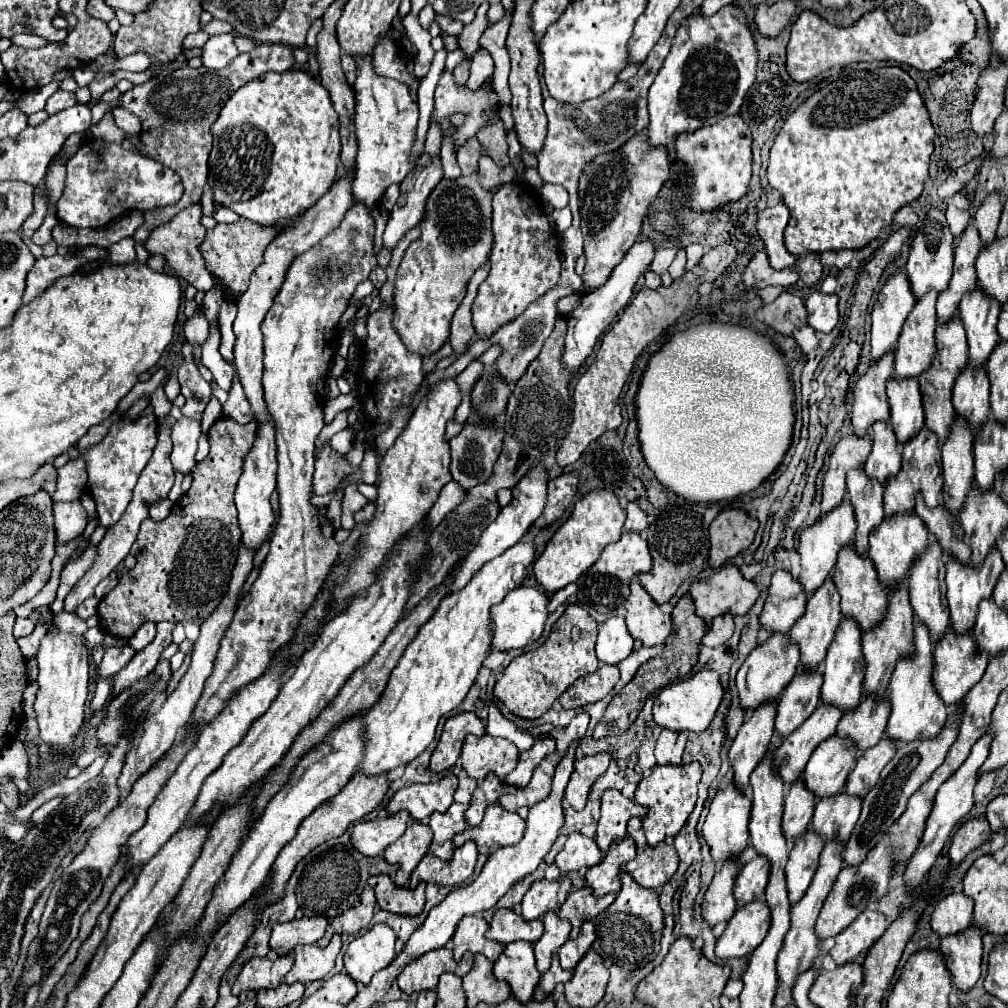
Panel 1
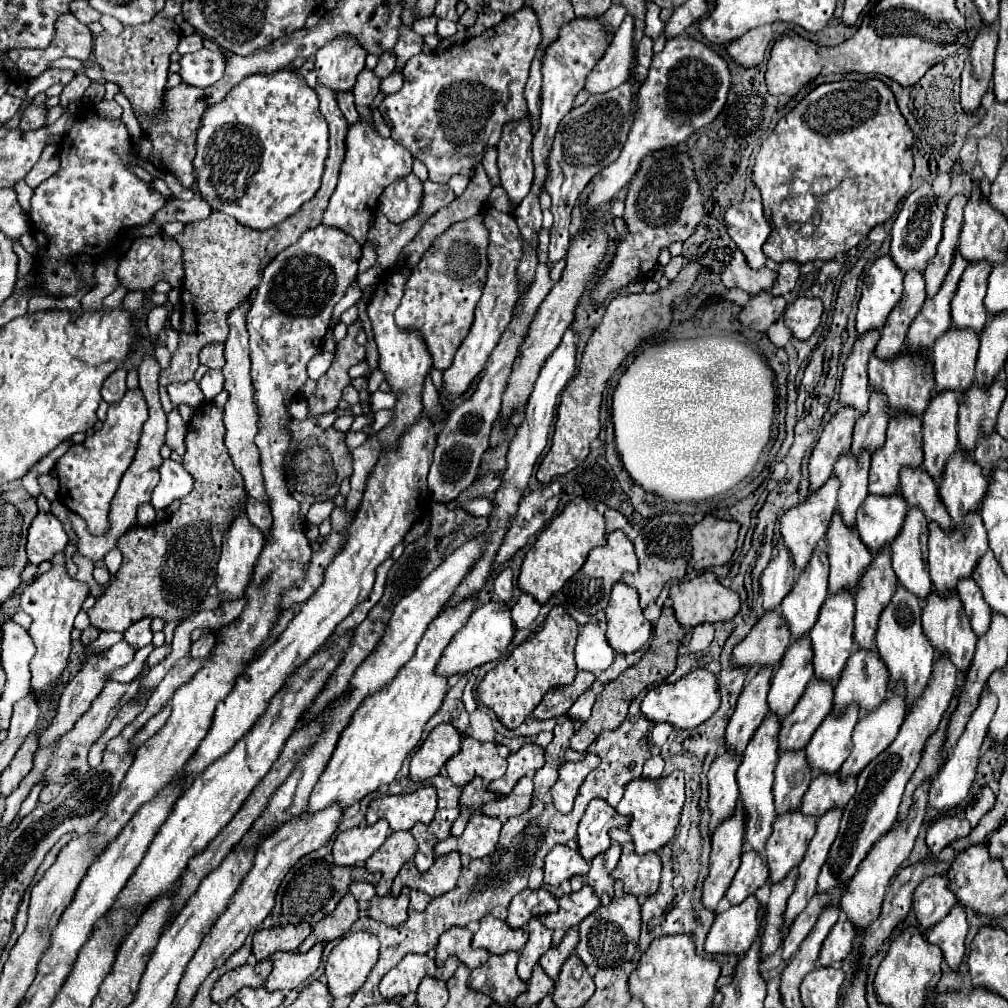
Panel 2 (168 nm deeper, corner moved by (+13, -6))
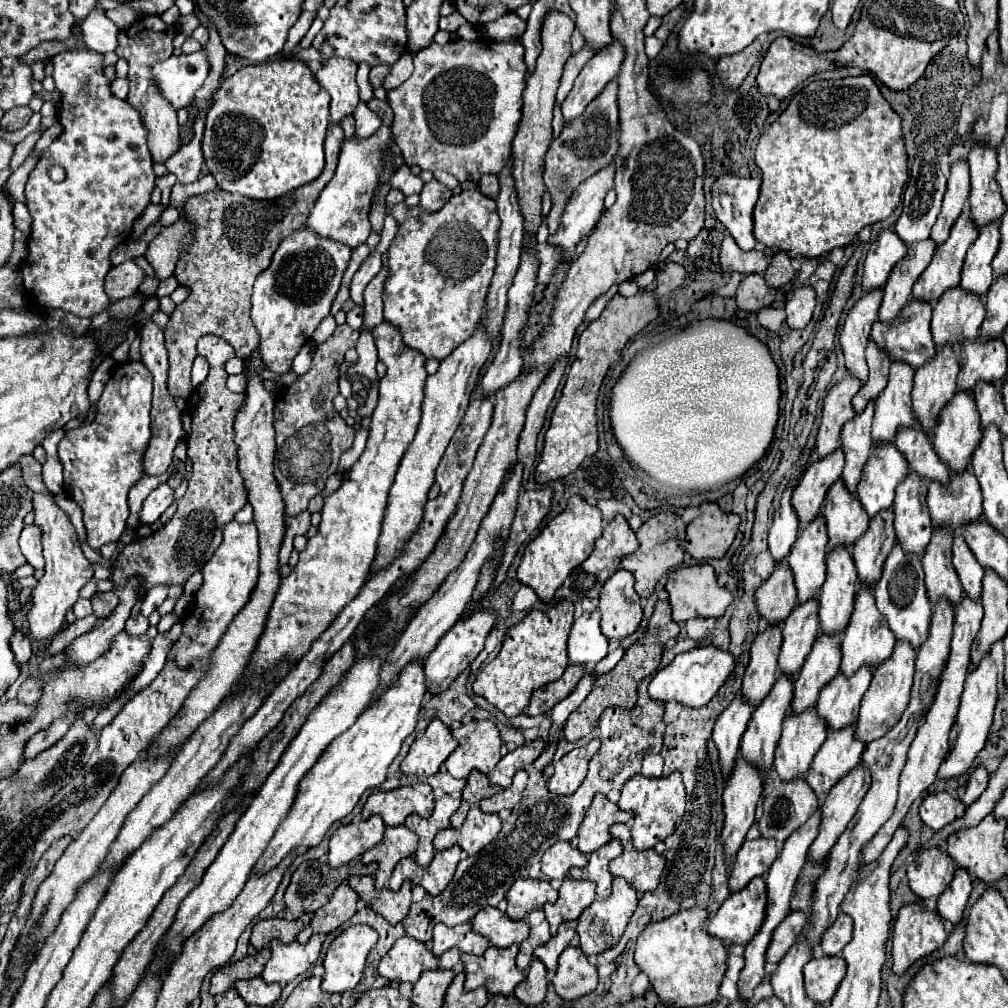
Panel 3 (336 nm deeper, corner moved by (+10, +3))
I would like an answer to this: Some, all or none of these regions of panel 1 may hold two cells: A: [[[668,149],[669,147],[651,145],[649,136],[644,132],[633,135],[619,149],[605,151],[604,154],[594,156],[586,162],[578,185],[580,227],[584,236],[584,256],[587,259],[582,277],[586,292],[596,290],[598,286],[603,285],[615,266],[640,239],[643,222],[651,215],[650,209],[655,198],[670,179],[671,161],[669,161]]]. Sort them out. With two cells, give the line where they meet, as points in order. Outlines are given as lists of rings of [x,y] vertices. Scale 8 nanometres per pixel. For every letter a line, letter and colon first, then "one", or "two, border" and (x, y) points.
A: one

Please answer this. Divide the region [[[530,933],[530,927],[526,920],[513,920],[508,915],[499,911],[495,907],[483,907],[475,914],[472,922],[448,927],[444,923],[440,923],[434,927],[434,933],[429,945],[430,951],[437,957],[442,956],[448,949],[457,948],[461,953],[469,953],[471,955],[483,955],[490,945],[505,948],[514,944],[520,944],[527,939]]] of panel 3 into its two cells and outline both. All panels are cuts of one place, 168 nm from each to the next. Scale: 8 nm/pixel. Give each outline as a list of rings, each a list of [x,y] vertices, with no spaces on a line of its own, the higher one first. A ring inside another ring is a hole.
[[[483,907],[472,919],[472,929],[489,939],[492,946],[505,948],[527,939],[530,927],[526,920],[513,920],[495,907]]]
[[[470,922],[455,925],[455,927],[448,927],[448,925],[440,923],[434,927],[429,948],[437,957],[452,948],[459,949],[462,954],[469,953],[481,956],[490,945],[489,939],[473,931]]]

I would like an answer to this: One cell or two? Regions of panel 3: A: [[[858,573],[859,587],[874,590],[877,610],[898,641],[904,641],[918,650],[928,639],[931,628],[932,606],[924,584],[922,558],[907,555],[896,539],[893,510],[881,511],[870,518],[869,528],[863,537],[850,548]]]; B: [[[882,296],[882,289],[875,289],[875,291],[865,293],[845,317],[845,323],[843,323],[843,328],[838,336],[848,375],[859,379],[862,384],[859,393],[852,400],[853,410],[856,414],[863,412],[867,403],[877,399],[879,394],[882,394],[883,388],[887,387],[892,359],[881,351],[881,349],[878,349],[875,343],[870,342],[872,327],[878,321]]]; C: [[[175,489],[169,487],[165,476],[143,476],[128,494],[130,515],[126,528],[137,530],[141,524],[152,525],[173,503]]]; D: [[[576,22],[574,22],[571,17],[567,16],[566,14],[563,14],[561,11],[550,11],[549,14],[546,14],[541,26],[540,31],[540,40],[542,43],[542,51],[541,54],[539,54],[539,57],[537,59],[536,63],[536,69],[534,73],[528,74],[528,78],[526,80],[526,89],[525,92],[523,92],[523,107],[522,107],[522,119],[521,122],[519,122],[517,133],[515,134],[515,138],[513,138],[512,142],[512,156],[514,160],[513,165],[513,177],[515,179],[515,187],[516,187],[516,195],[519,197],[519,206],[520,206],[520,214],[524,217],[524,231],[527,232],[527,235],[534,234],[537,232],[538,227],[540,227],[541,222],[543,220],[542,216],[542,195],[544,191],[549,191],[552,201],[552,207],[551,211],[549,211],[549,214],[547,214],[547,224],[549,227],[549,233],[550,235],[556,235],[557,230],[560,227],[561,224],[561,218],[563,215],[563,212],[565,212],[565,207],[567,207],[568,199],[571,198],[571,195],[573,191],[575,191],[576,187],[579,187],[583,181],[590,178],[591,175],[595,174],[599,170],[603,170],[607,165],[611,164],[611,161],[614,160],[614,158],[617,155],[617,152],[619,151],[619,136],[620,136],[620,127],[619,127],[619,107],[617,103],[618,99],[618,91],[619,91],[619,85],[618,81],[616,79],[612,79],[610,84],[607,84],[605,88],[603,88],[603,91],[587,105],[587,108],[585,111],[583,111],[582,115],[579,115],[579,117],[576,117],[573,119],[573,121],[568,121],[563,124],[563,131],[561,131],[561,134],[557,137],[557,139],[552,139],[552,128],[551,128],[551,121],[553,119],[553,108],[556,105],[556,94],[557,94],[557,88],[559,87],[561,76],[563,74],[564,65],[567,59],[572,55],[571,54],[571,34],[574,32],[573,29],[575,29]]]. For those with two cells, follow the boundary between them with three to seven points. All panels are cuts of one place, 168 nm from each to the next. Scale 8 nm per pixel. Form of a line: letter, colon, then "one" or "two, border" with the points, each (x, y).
A: two, border (896, 541), (886, 556), (882, 574), (873, 585), (873, 588)
B: two, border (870, 342), (865, 348), (865, 362), (868, 372), (866, 381), (862, 384)
C: two, border (165, 477), (142, 501), (142, 507), (139, 512), (140, 524)
D: two, border (552, 139), (543, 160), (542, 181), (546, 189)

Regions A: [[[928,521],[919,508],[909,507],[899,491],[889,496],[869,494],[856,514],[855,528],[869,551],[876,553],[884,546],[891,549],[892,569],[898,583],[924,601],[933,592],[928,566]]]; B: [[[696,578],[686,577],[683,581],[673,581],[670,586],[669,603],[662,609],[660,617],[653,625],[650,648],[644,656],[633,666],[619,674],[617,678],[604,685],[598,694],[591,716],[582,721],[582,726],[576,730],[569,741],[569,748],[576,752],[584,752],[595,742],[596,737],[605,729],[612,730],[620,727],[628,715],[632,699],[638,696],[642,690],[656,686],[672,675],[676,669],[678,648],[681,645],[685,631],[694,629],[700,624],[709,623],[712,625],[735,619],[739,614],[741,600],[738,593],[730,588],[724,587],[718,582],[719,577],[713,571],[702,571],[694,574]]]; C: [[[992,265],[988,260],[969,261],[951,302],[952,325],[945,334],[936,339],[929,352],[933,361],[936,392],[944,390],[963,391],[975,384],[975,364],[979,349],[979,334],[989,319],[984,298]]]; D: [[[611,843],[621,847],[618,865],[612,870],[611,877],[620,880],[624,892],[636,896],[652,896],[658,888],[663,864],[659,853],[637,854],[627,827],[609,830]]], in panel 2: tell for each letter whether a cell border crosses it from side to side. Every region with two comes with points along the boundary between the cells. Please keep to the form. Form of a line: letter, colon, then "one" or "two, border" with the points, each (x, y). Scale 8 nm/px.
A: two, border (909, 507), (900, 524), (899, 532), (889, 545)
B: two, border (669, 603), (675, 619), (685, 630)
C: two, border (952, 325), (960, 328), (969, 327), (978, 335)
D: one

